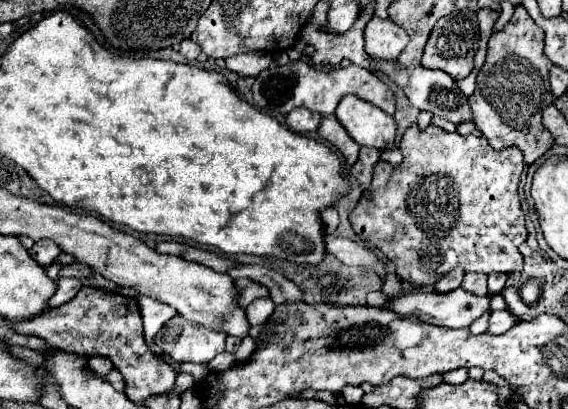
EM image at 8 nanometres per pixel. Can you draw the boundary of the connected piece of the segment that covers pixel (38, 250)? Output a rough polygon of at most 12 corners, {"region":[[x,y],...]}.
{"region":[[49,239],[37,241],[29,255],[49,267],[61,249]]}

